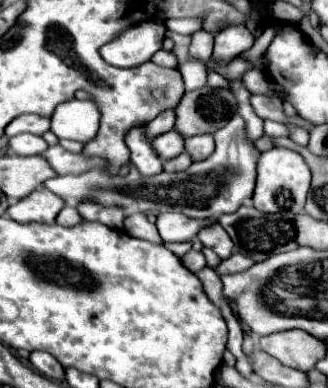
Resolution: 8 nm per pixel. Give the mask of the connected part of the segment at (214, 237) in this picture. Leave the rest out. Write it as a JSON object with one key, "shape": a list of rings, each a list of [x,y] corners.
{"shape":[[[213,223],[211,227],[201,229],[197,237],[199,237],[199,241],[205,247],[211,247],[219,255],[219,259],[231,257],[231,253],[233,253],[233,241],[229,239],[227,231],[219,223]]]}

